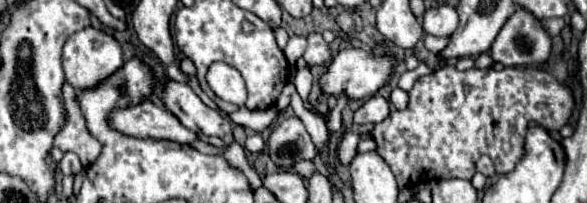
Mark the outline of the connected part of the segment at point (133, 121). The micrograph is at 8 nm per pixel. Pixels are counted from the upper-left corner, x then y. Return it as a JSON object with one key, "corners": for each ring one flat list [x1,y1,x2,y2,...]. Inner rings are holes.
{"corners":[[141,102,131,108,119,108,109,116,109,122,115,130,137,138,161,138,175,140,181,144,193,144,197,140,197,134,185,128,175,114,155,106,153,102]]}

